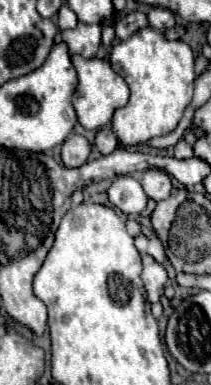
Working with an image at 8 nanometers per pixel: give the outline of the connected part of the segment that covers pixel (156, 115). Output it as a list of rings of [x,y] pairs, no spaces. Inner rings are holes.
[[[147,26],[135,32],[135,36],[127,38],[125,42],[115,44],[109,62],[113,70],[123,76],[131,90],[129,102],[117,108],[111,120],[111,128],[117,140],[123,146],[143,146],[151,138],[173,132],[193,96],[195,56],[189,44],[181,40],[165,40],[163,34]]]

